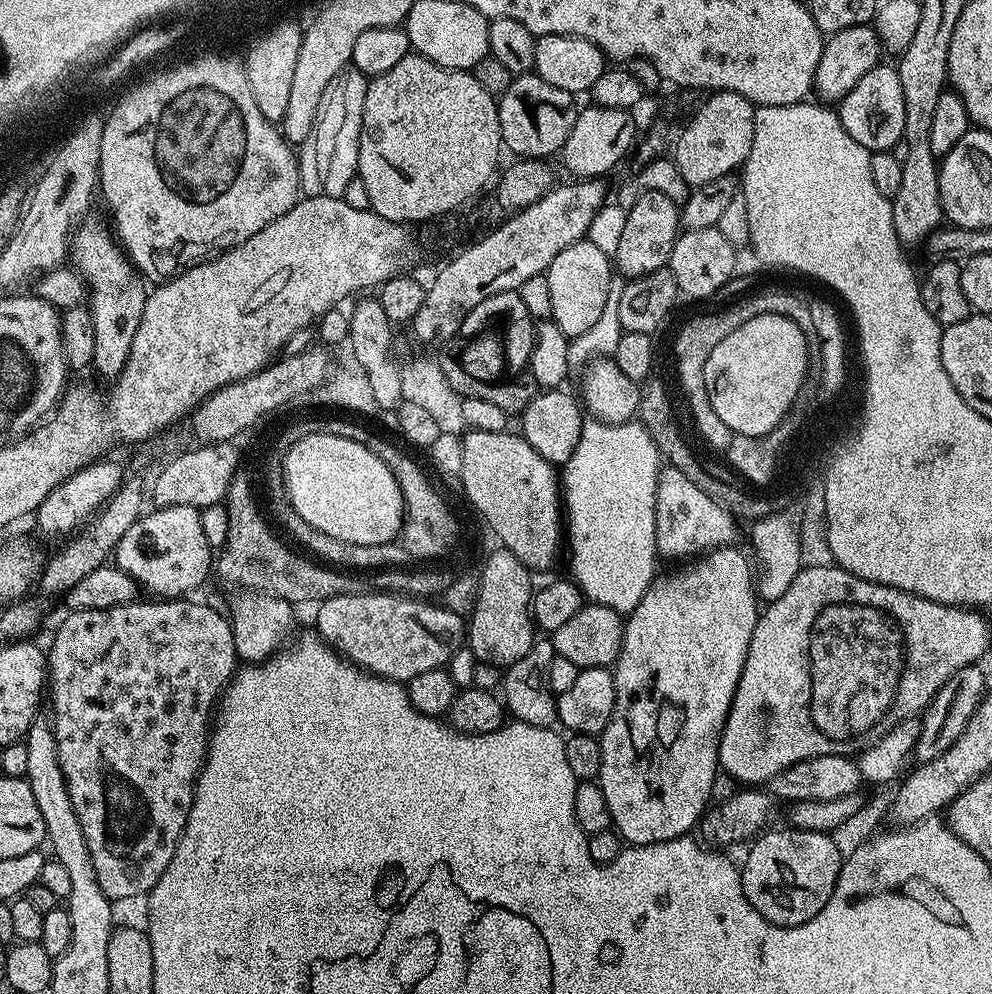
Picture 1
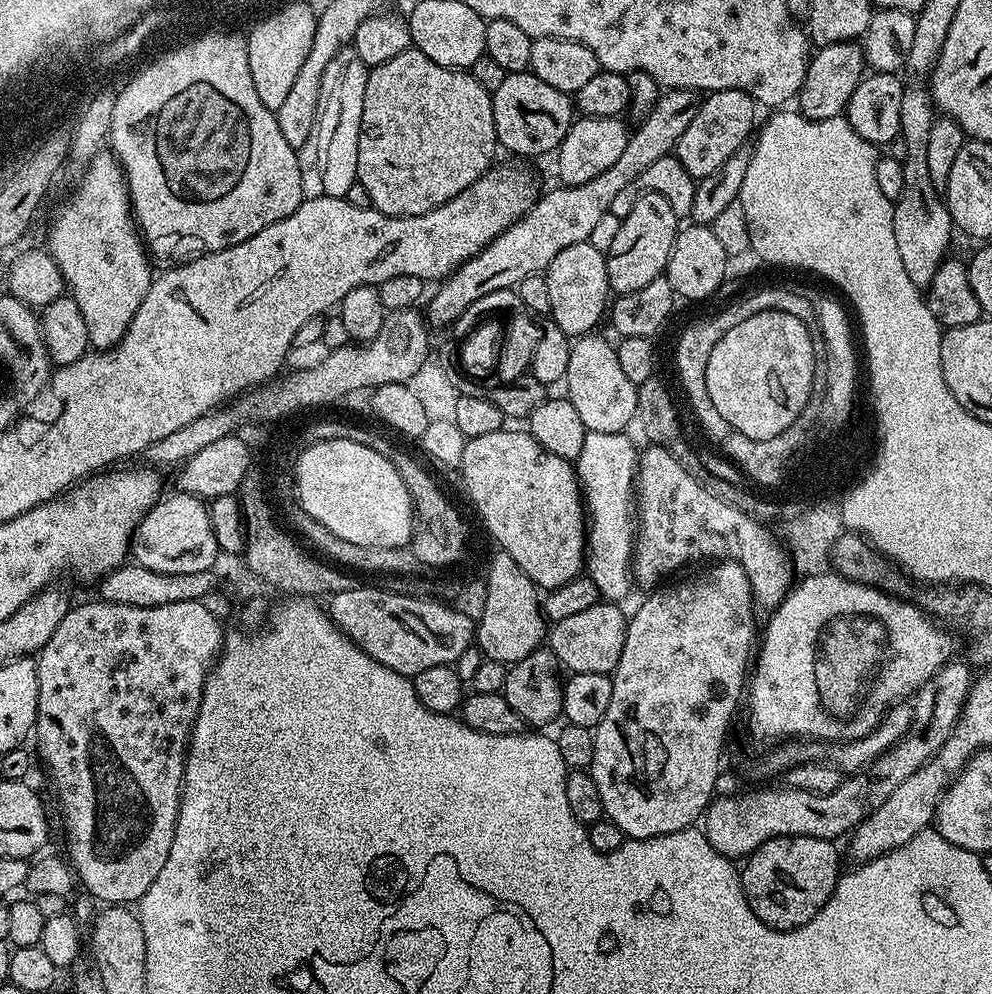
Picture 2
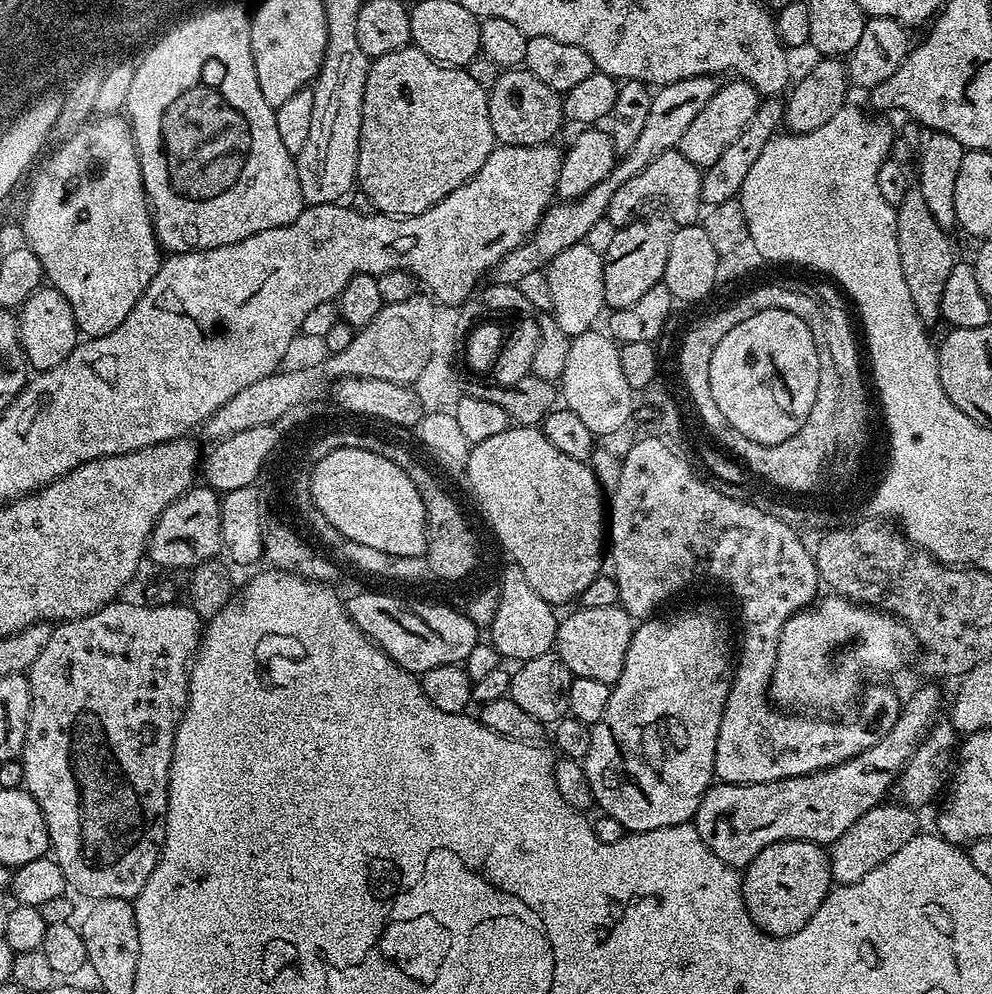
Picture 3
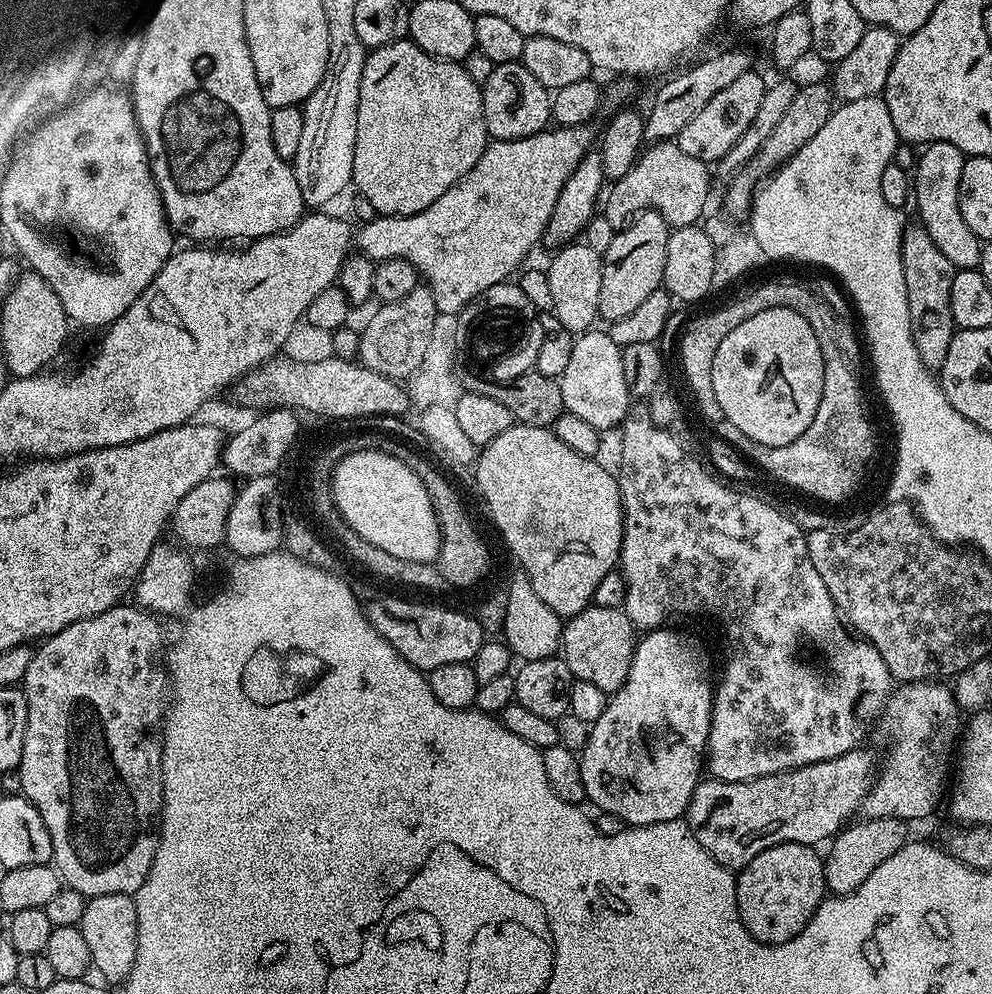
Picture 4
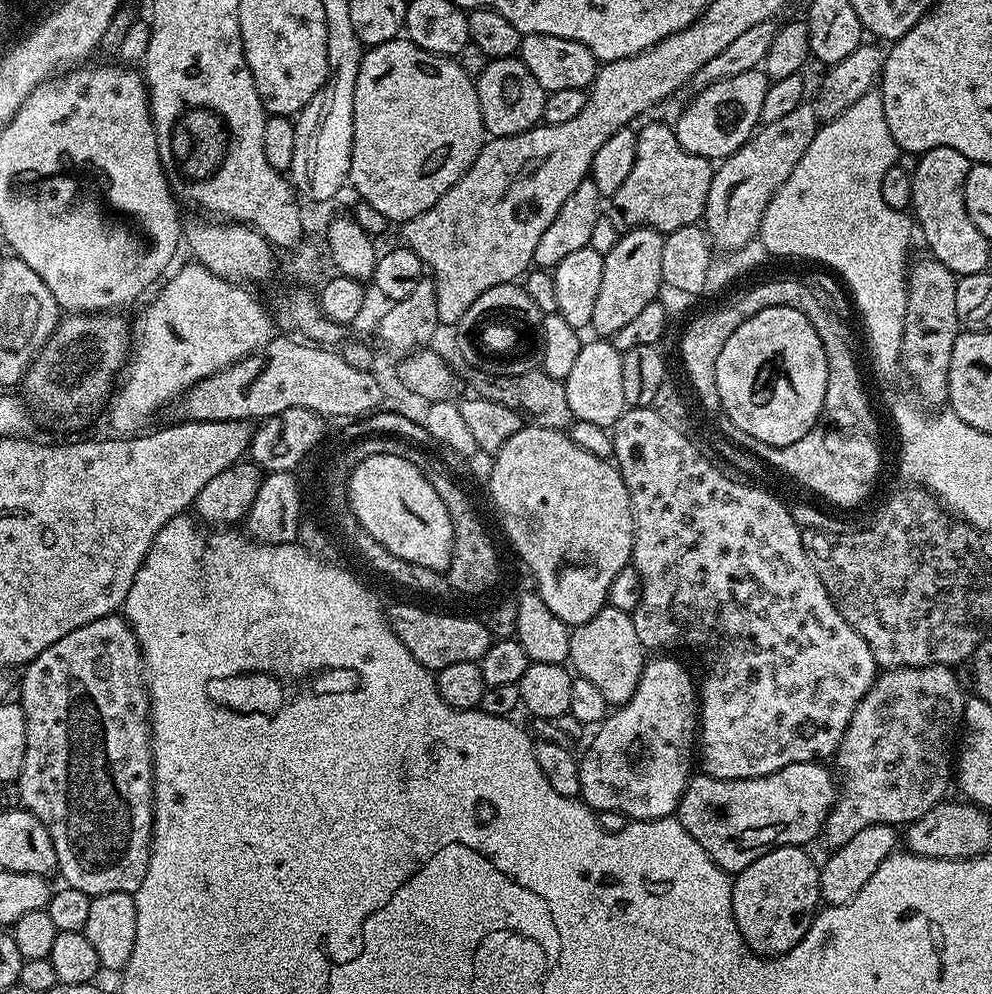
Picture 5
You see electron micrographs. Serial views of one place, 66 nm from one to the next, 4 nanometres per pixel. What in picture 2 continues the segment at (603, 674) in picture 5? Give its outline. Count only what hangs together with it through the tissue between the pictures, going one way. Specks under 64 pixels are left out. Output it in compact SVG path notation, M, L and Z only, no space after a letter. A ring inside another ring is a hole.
M601 602L582 610L571 618L562 618L551 625L546 636L547 647L552 649L557 661L568 667L569 673L611 674L616 671L618 658L622 658L622 646L626 642L629 617L624 616L616 602Z

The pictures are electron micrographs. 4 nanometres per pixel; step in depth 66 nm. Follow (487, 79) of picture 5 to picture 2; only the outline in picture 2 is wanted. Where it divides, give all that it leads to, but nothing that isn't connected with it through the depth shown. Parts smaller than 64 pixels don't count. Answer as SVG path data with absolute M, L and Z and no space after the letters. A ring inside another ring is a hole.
M529 70L507 73L498 90L490 95L496 142L503 151L505 148L516 156L544 156L547 152L552 154L559 149L574 119L574 100L569 93L554 90L554 86L542 82L542 78Z

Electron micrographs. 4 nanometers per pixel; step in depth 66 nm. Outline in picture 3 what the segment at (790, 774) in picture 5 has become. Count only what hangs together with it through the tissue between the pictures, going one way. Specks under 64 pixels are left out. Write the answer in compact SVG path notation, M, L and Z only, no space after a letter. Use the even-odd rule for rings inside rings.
M924 682L924 685L913 694L909 700L903 701L900 716L894 722L889 732L884 733L874 746L862 750L854 758L842 762L833 768L823 768L821 772L811 772L805 776L791 776L774 782L752 784L725 784L715 783L708 788L706 794L699 803L699 808L694 817L699 836L706 842L707 848L723 864L730 865L740 870L747 867L766 846L782 840L805 840L811 844L831 846L866 810L878 806L887 796L888 787L895 785L900 779L900 773L908 764L908 759L914 754L914 750L928 735L929 728L937 719L936 711L940 708L940 692L937 685L932 682Z

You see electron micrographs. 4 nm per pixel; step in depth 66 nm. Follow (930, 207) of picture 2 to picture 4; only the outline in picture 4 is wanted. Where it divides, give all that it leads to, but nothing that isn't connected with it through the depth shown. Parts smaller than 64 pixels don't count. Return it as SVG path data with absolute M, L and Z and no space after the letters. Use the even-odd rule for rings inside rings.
M908 226L902 238L902 274L906 278L906 302L910 302L910 326L914 334L914 346L918 346L918 354L929 370L938 370L946 358L946 350L957 332L956 323L950 314L950 285L954 282L957 271L934 246L934 238L921 226Z

